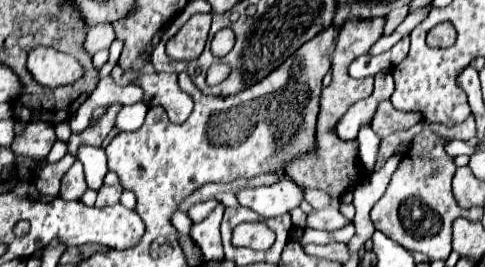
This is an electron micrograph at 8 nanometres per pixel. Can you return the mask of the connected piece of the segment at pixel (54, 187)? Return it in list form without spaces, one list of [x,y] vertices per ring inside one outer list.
[[[66,153],[58,163],[48,163],[42,171],[42,193],[46,195],[58,195],[60,189],[60,179],[62,175],[70,169],[70,165],[74,163],[74,157],[70,153]]]

